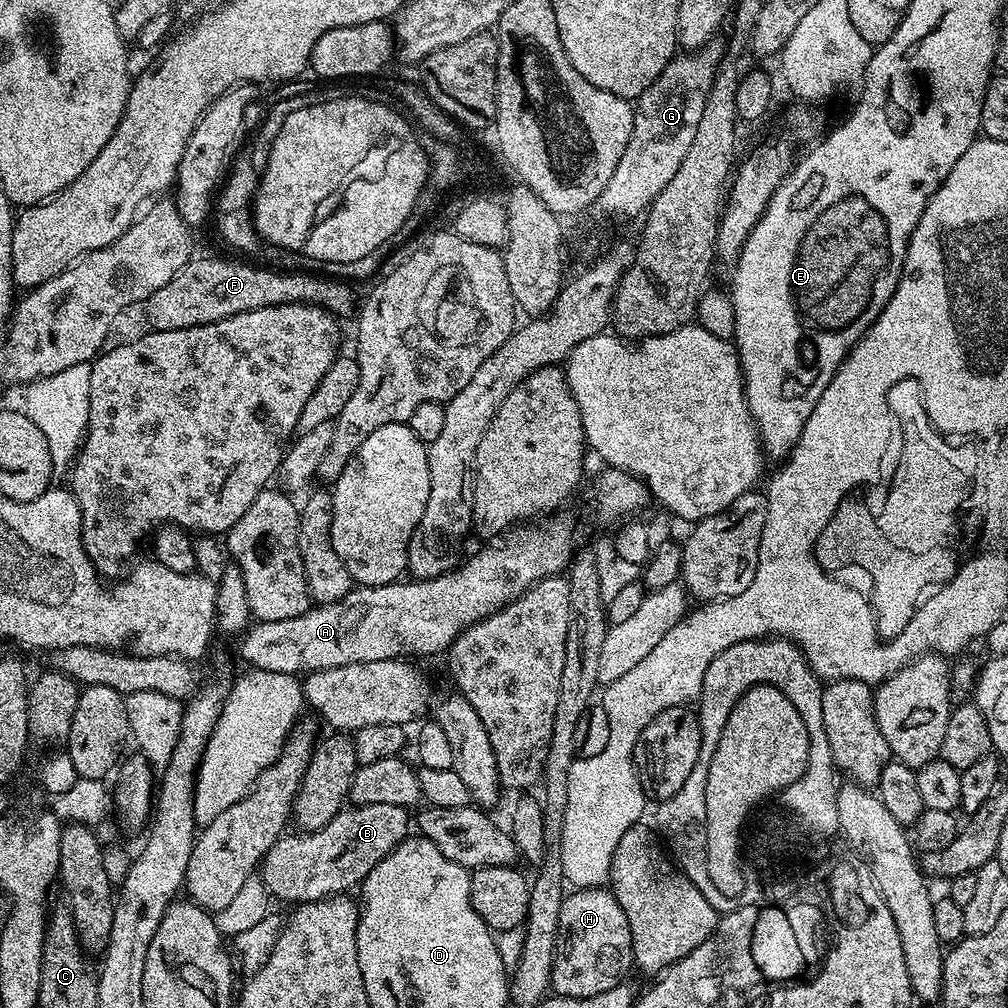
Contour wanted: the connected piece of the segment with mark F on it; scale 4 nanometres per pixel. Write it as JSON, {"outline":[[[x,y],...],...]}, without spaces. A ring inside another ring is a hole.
{"outline":[[[204,256],[201,260],[189,260],[186,266],[182,266],[182,270],[178,270],[178,274],[174,274],[174,278],[170,278],[170,282],[166,282],[166,286],[162,286],[162,290],[154,290],[152,297],[147,300],[148,320],[152,323],[149,325],[157,332],[182,330],[279,304],[318,304],[333,314],[348,312],[352,308],[352,288],[340,280],[331,280],[328,276],[315,276],[312,272],[279,272],[276,268],[259,268],[260,264],[251,259],[236,259],[238,260],[227,260],[224,256]]]}

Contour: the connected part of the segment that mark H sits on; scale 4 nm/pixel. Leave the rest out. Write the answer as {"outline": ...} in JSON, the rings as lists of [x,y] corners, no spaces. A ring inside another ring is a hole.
{"outline":[[[607,887],[569,891],[558,916],[551,991],[575,1000],[590,998],[617,988],[633,964],[630,925],[615,894]]]}

